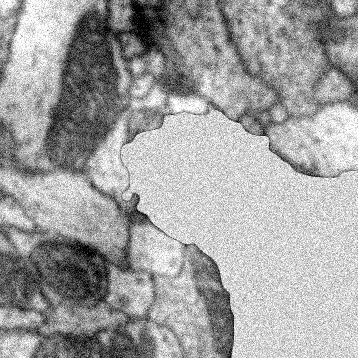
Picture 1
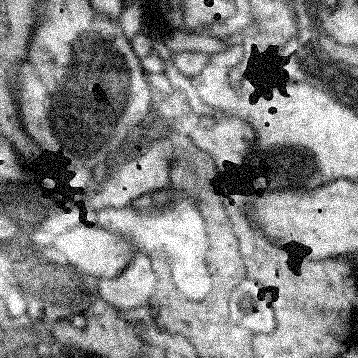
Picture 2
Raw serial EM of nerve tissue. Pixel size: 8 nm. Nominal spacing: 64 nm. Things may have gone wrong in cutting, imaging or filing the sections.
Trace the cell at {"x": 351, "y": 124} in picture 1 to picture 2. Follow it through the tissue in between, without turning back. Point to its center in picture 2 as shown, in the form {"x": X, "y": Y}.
{"x": 304, "y": 138}

